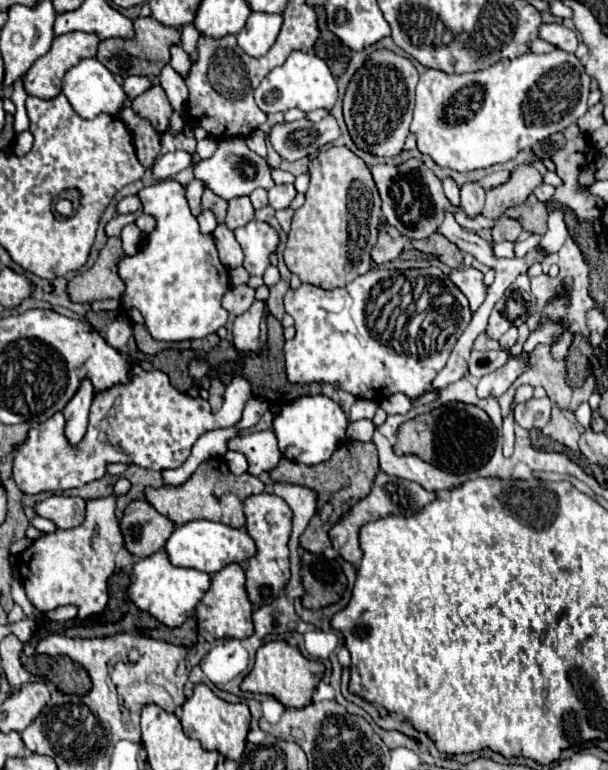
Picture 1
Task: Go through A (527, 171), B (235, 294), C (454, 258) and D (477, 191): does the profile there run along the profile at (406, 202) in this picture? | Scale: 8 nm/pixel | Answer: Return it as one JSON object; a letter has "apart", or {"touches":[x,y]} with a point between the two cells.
{"A":{"touches":[486,217]},"B":"apart","C":{"touches":[424,239]},"D":{"touches":[466,212]}}

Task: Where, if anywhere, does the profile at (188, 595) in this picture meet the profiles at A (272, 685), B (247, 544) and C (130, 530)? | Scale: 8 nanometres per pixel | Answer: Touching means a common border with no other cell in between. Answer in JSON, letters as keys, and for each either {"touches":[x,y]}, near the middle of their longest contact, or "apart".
{"A":"apart","B":{"touches":[183,566]},"C":{"touches":[152,553]}}

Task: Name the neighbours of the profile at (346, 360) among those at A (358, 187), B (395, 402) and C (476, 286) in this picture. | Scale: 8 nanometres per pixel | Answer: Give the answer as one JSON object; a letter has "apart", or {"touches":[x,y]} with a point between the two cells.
{"A":{"touches":[339,286]},"B":{"touches":[397,392]},"C":{"touches":[461,293]}}

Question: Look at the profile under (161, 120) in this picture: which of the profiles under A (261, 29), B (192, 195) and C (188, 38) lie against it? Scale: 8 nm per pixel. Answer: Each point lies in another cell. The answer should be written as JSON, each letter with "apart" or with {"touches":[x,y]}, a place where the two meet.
{"A":"apart","B":"apart","C":"apart"}

